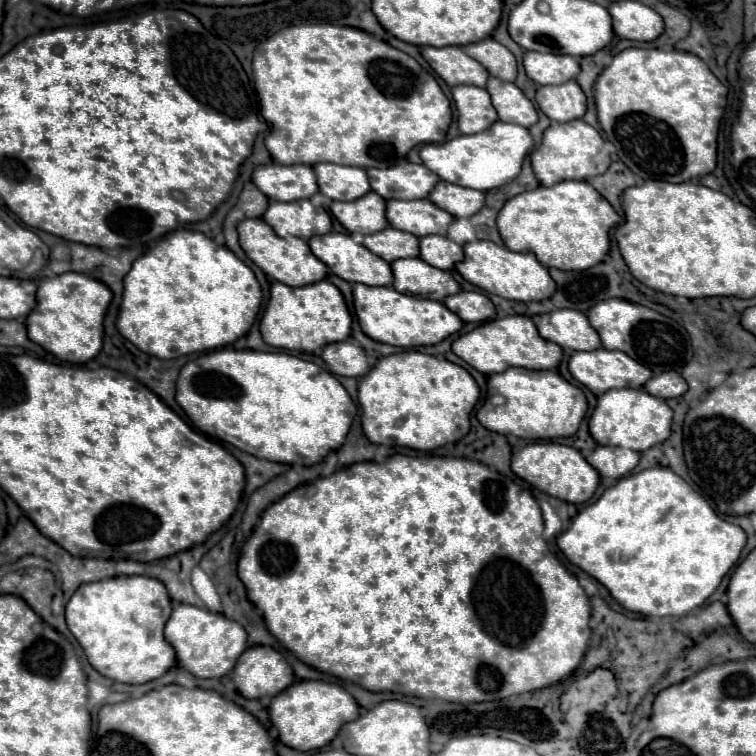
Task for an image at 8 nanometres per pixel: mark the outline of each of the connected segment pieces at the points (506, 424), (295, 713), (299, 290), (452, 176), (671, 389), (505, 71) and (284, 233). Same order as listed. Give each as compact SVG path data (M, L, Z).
M512 367L488 377L488 397L478 411L478 421L496 433L516 435L522 439L558 439L578 431L588 411L588 401L580 387L568 383L558 371L530 371Z
M298 681L272 699L268 713L284 745L298 751L314 751L330 745L338 729L360 715L360 707L356 699L336 683Z
M318 281L304 287L288 287L284 283L272 283L270 301L260 321L260 333L272 347L288 351L314 353L330 343L346 341L350 337L352 315L344 301L344 295L330 281Z
M496 121L490 129L482 133L458 135L446 143L424 145L420 151L420 157L424 165L428 165L428 169L432 169L440 179L462 185L462 187L488 191L516 179L516 175L522 169L522 161L530 153L532 145L534 141L526 127Z
M666 371L658 377L652 377L644 389L648 393L652 393L654 397L660 397L660 399L672 399L672 397L680 397L686 393L688 389L688 383L684 381L684 377L676 371Z
M492 37L478 43L470 43L464 47L464 51L472 59L480 61L492 77L498 77L502 81L516 81L516 57Z
M308 199L280 203L270 201L270 207L266 209L264 221L272 225L272 229L280 237L300 237L310 239L314 235L326 235L332 229L332 219L324 207L312 205Z

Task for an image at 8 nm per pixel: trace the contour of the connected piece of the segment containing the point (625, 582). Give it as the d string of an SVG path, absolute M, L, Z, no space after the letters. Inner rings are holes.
M652 467L622 477L598 501L582 509L570 529L558 537L562 553L598 579L624 609L656 617L682 617L700 607L734 567L744 545L746 533L738 525L720 519L708 501L670 467Z

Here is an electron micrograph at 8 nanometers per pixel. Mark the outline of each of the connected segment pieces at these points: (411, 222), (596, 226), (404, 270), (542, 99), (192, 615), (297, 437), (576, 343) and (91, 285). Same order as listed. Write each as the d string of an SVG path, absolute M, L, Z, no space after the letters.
M390 199L386 205L386 219L394 229L412 233L416 237L446 235L454 217L434 205L430 199L398 201Z
M562 181L552 187L538 187L520 193L504 203L498 213L498 231L504 245L518 253L534 253L544 267L556 267L562 271L584 271L598 265L610 247L610 229L620 223L620 215L614 207L586 181Z
M420 257L396 259L392 263L392 273L394 289L406 295L444 301L448 295L456 295L460 291L460 285L452 273L436 269L424 263Z
M576 81L538 87L536 103L548 119L558 123L580 119L586 113L586 95Z
M178 605L166 623L164 635L176 649L178 665L200 679L224 677L234 669L236 657L240 657L240 653L246 649L246 631L240 623L224 617L222 613L212 613L194 605Z
M232 346L210 351L186 363L176 383L176 401L202 433L226 441L258 459L298 465L316 465L330 451L336 451L344 443L356 415L356 405L340 381L316 363L284 351L237 350Z
M556 309L535 315L532 320L544 339L554 341L564 349L594 351L602 347L598 333L592 329L592 325L588 325L588 317L580 311Z
M62 273L52 279L42 279L38 285L36 297L38 297L38 305L26 319L28 337L34 343L54 353L59 361L66 361L66 364L72 365L84 365L100 353L102 337L104 337L104 315L112 303L112 291L102 281L82 273Z

